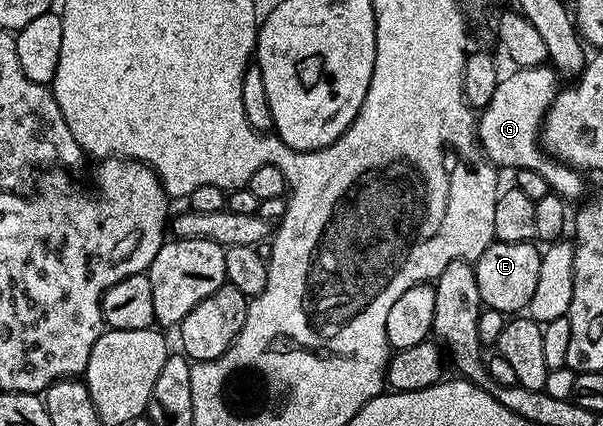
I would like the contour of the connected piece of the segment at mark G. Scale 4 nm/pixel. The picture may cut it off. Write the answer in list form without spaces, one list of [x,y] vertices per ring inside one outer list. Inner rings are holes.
[[[545,64],[534,68],[519,68],[505,73],[500,79],[498,88],[494,92],[494,100],[486,104],[484,110],[478,114],[478,137],[480,149],[489,162],[497,168],[509,166],[512,172],[518,170],[533,170],[538,176],[546,179],[549,191],[560,195],[565,200],[580,200],[585,197],[584,178],[581,171],[571,167],[567,162],[544,153],[540,145],[540,127],[544,124],[544,117],[552,101],[558,93],[558,75],[551,65]]]

